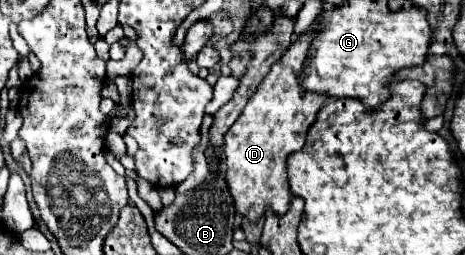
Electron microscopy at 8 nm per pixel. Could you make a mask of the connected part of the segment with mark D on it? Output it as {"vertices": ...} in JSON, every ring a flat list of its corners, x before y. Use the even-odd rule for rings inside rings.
{"vertices":[[312,29,300,35,272,65,256,93,248,99,242,115,224,135,224,177,228,191,234,199,236,211,244,213,250,223,256,223,268,209,276,211,276,215,284,215,284,211,288,211,292,195,288,191,286,157,304,145,306,131,326,101,326,95,306,93,298,85,298,75,302,71,308,45,314,37,310,31]]}

